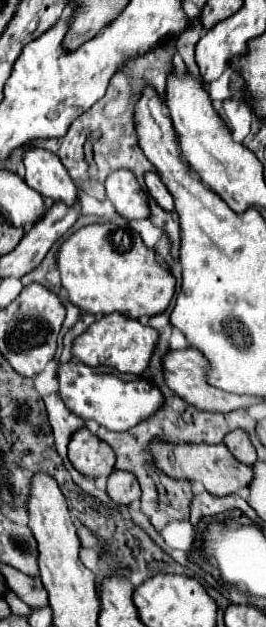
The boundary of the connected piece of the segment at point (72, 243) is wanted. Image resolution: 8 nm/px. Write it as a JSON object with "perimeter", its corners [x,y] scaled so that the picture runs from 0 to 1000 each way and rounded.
{"perimeter":[[[470,348],[289,367],[237,386],[214,424],[259,478],[342,501],[477,498],[508,510],[583,504],[635,488],[658,469],[658,440],[583,415],[583,402],[538,389]]]}

